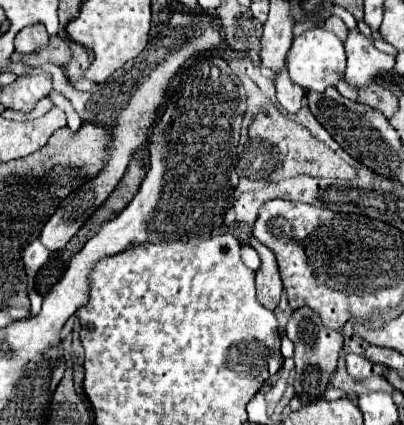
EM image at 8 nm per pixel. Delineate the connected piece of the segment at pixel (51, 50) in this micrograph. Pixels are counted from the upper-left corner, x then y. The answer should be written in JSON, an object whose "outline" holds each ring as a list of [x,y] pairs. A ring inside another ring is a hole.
{"outline":[[[51,36],[49,44],[45,48],[41,48],[39,52],[31,54],[31,57],[23,57],[21,60],[25,64],[29,64],[29,66],[45,64],[45,62],[53,62],[57,66],[63,66],[69,58],[71,58],[71,52],[65,46],[65,42],[59,36]]]}

